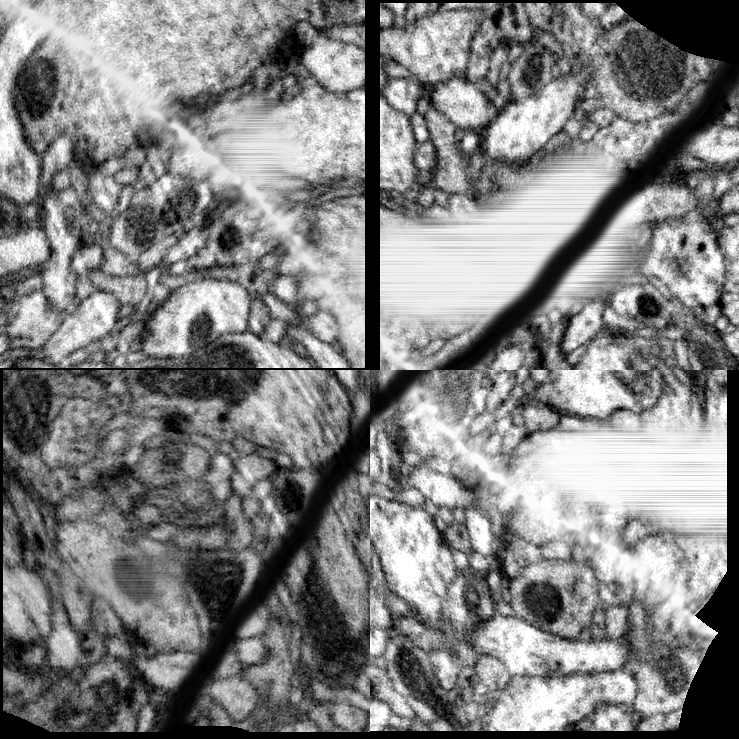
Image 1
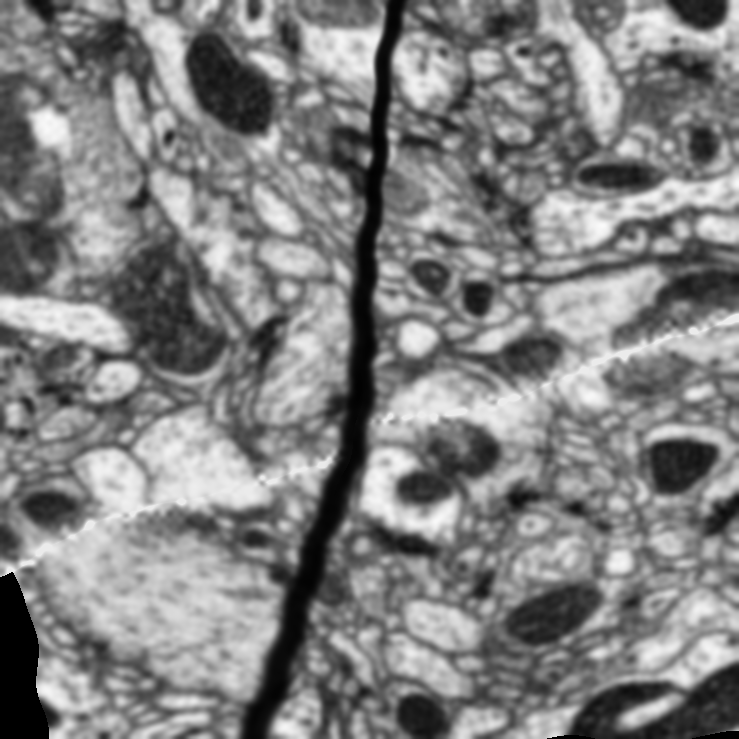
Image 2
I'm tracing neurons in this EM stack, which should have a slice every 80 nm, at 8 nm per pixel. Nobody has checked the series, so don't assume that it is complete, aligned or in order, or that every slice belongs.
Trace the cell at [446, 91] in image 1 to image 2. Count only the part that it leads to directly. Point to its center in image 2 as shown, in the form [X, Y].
[116, 381]

